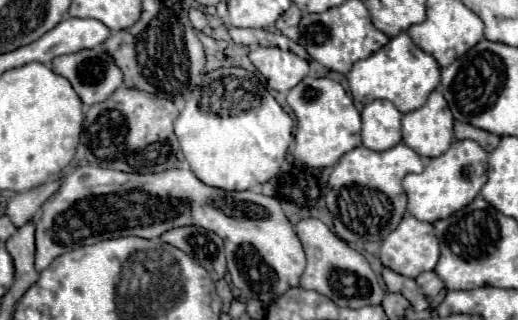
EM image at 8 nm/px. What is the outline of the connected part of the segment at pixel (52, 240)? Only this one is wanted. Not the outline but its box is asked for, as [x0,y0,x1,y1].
[35,166,305,304]

